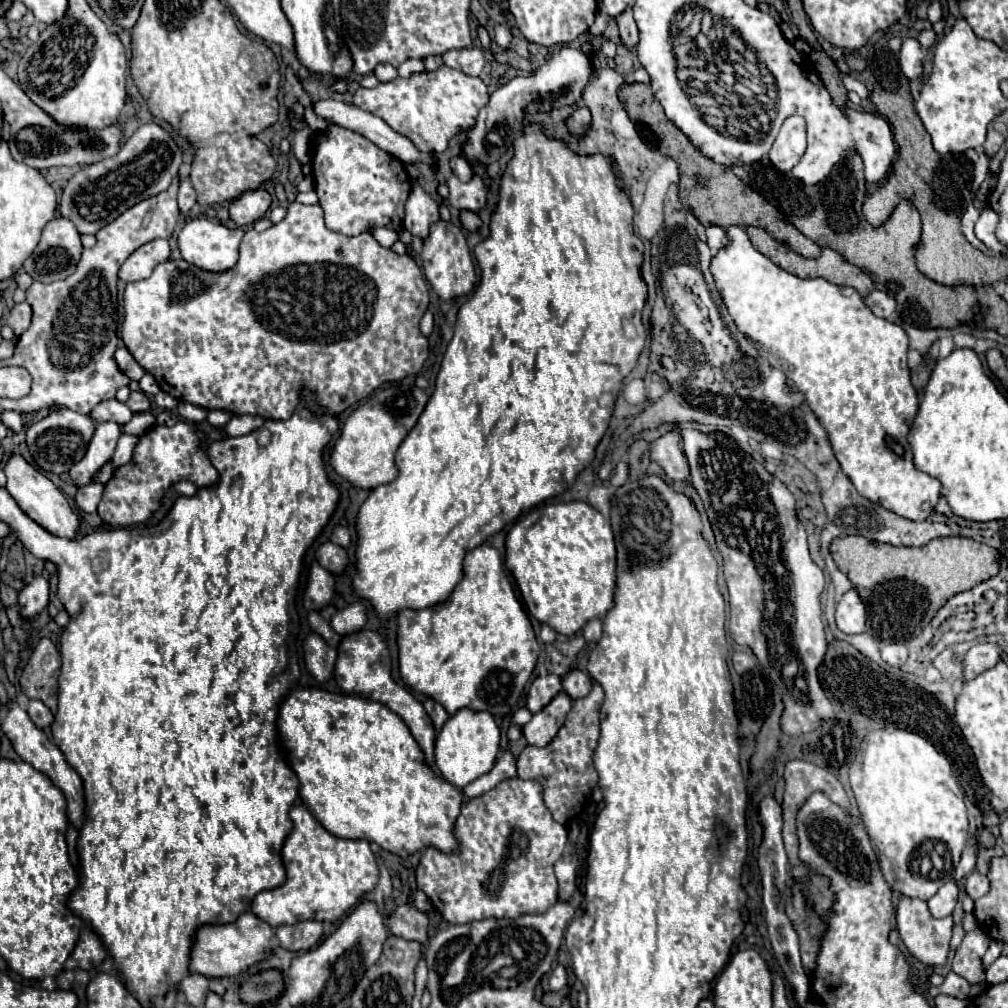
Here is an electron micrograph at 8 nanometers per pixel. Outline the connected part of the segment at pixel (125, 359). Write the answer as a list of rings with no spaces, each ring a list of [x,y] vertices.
[[[124,344],[116,350],[116,362],[118,362],[120,370],[122,370],[130,380],[136,380],[136,382],[138,382],[138,380],[146,374],[146,370],[134,360],[134,356],[126,350]]]

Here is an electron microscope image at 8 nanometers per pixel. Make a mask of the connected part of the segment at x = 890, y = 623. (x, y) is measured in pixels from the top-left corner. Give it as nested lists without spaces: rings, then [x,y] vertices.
[[[849,535],[834,538],[830,554],[866,604],[870,628],[878,634],[880,626],[882,642],[906,642],[918,636],[922,628],[930,624],[934,614],[946,604],[946,600],[996,576],[1000,568],[996,562],[998,552],[994,548],[972,538],[958,536],[934,538],[920,548],[896,548],[872,542],[864,536]]]

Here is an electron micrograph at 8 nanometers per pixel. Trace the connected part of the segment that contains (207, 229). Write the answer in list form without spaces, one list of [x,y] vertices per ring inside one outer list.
[[[196,218],[186,222],[186,226],[182,228],[180,236],[178,236],[178,248],[182,252],[182,258],[190,264],[194,264],[196,268],[208,270],[208,272],[224,272],[230,270],[232,266],[236,266],[238,262],[238,246],[240,240],[244,236],[242,228],[228,228],[216,222],[210,222],[206,218]]]

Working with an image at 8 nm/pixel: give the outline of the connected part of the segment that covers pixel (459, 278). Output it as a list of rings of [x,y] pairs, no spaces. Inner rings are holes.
[[[444,220],[432,226],[430,236],[424,240],[422,268],[424,268],[424,276],[430,282],[432,290],[442,300],[454,300],[458,296],[466,296],[472,292],[476,284],[476,272],[474,272],[470,250],[468,250],[468,244],[466,244],[466,238],[460,226],[452,222],[444,222]]]

